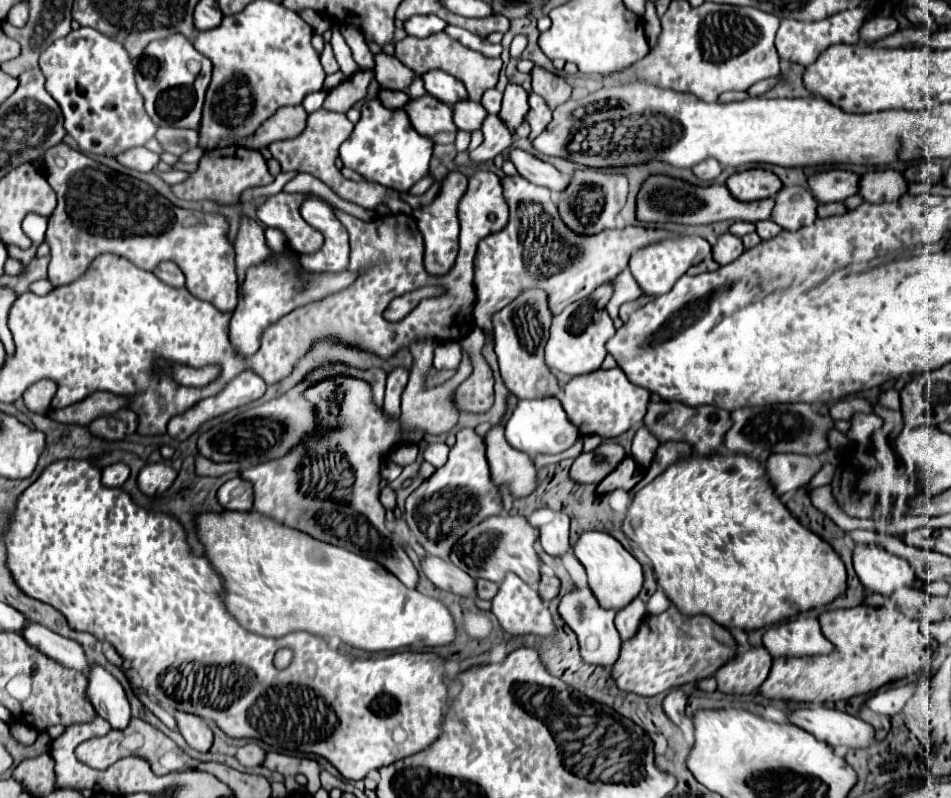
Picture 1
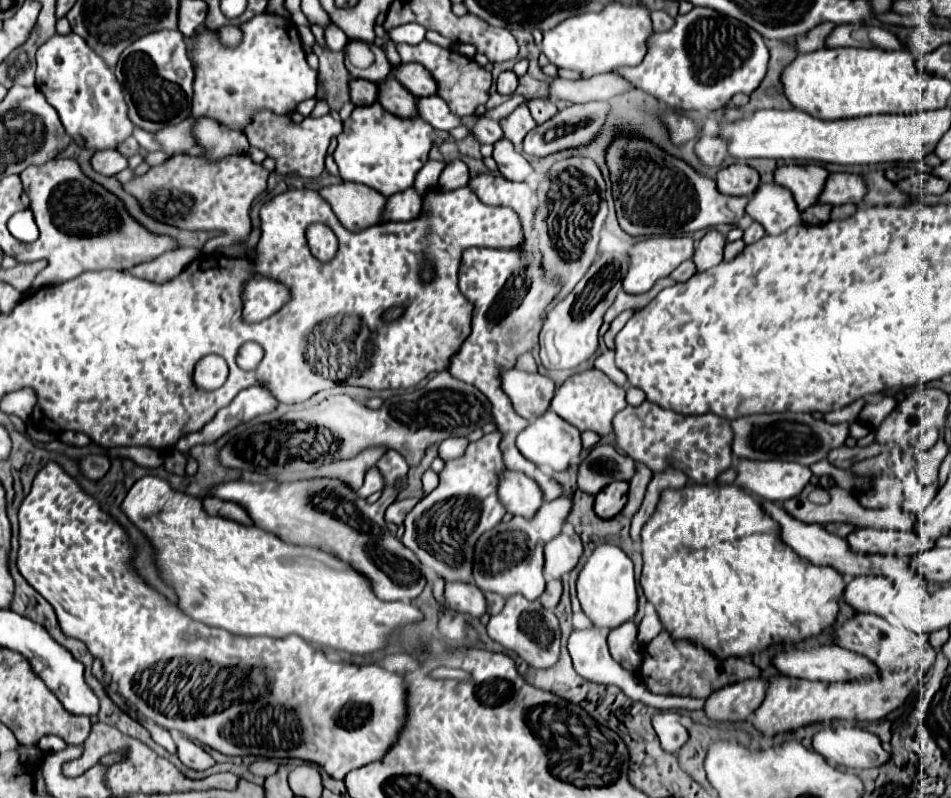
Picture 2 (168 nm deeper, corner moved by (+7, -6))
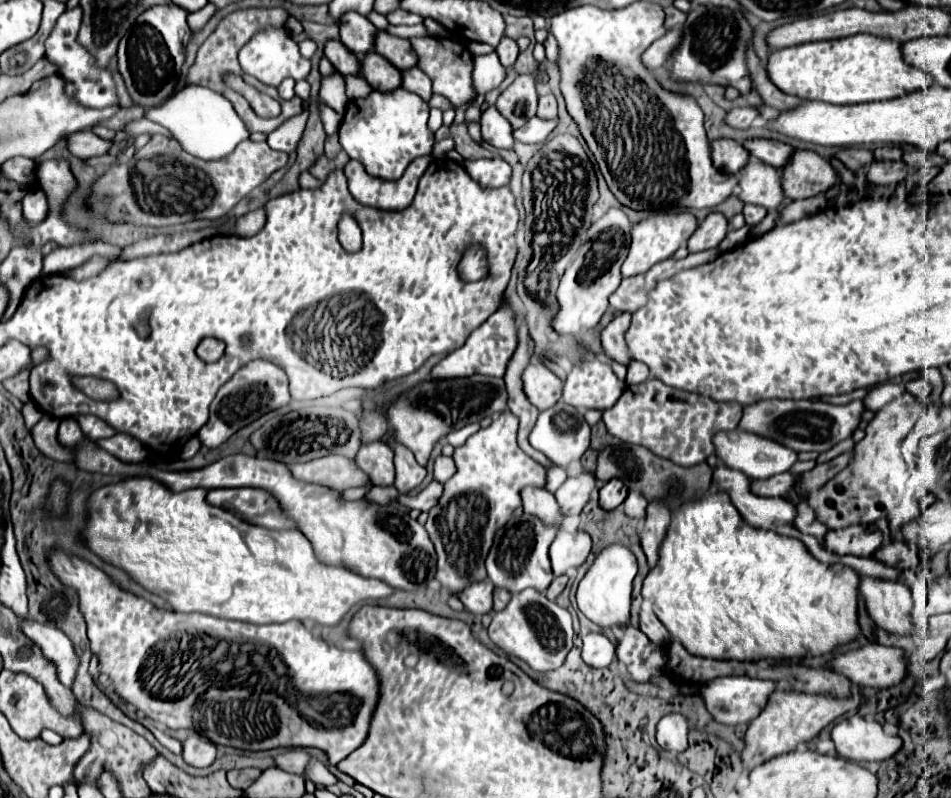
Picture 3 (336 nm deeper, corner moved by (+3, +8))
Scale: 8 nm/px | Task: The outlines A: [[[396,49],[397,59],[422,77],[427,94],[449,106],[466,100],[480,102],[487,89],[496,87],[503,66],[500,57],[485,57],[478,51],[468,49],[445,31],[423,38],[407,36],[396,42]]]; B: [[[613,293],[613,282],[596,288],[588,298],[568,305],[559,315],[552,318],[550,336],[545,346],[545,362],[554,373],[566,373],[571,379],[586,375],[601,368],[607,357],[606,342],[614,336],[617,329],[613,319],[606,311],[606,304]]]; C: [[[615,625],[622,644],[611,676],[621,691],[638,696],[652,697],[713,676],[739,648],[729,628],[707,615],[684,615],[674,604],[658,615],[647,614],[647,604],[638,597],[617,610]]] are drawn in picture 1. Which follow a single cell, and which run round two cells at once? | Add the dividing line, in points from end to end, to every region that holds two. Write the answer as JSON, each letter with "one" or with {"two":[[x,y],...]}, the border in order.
{"A":{"two":[[421,76],[431,69],[445,71],[462,83],[469,99]]},"B":"one","C":{"two":[[647,614],[639,623],[634,634],[622,640]]}}

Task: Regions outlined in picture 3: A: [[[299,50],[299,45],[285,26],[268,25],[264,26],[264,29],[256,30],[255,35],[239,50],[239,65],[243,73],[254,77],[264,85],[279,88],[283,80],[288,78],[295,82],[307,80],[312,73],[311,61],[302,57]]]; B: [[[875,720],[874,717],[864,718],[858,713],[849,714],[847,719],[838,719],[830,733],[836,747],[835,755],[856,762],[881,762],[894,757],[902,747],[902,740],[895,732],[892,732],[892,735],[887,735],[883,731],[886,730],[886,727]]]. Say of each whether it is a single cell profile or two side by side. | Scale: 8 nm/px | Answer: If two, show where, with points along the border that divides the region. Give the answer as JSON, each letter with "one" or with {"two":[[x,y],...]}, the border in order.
{"A":"one","B":"one"}

